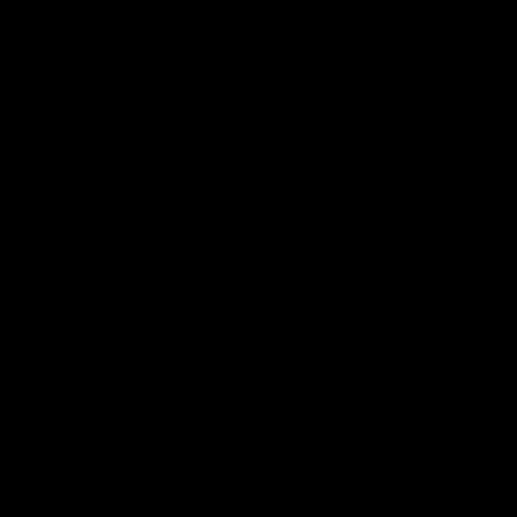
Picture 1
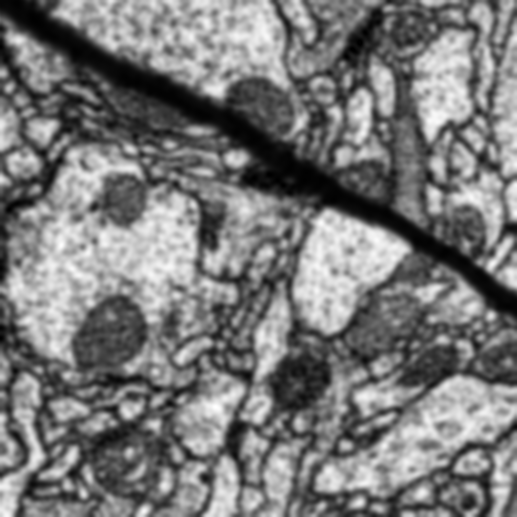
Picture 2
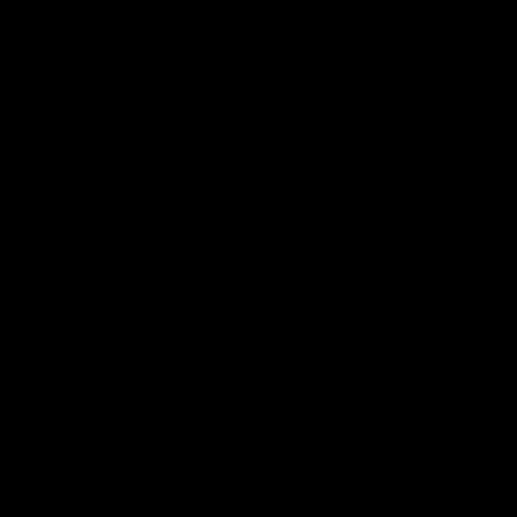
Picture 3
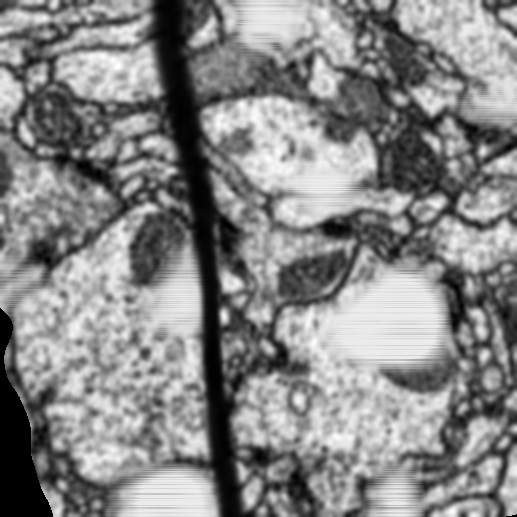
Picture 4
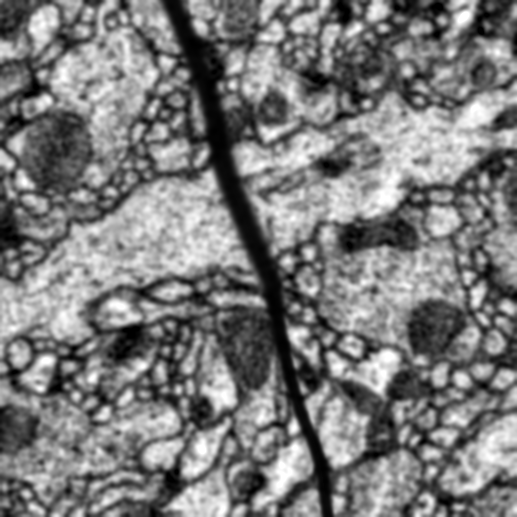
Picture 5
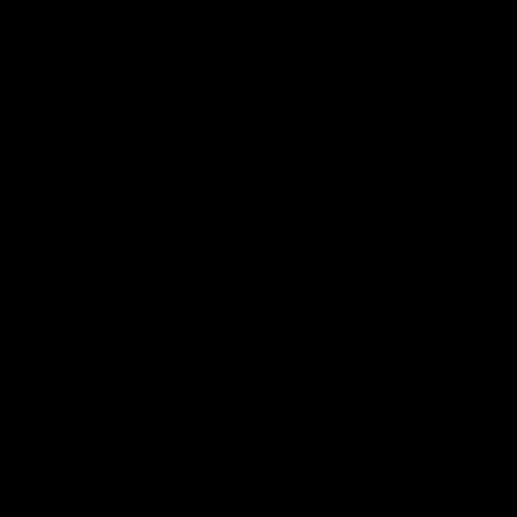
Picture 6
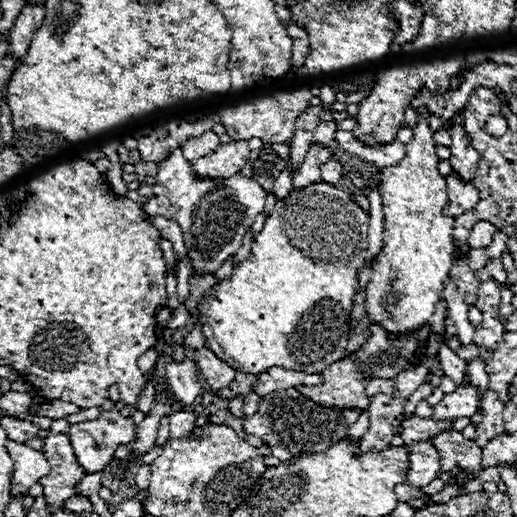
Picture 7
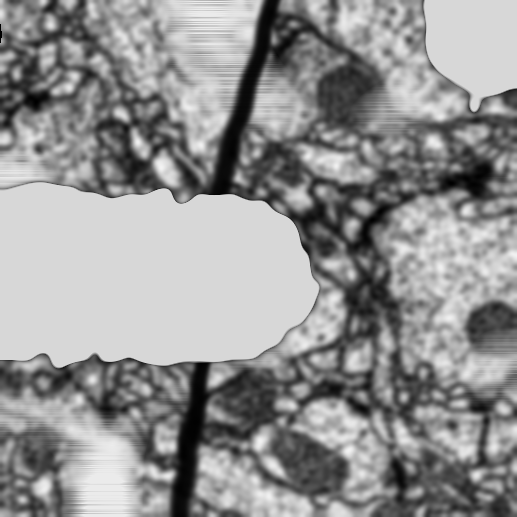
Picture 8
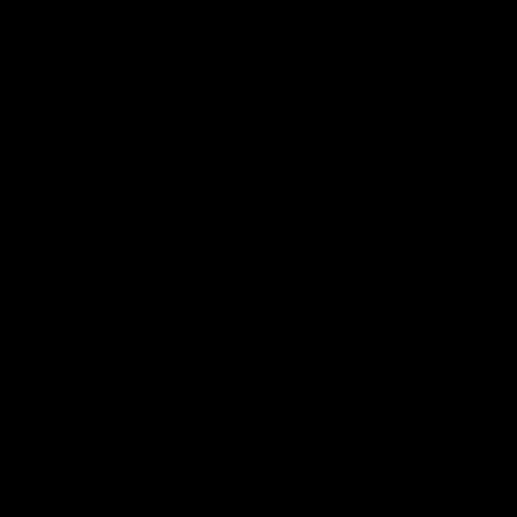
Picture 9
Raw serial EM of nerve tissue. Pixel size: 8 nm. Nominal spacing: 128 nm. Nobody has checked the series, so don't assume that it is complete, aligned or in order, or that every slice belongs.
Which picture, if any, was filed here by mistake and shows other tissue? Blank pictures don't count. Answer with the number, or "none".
5

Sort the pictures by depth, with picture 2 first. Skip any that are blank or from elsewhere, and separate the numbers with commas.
2, 4, 7, 8

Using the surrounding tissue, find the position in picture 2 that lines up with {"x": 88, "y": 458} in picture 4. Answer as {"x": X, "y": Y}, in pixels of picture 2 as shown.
{"x": 63, "y": 2}

